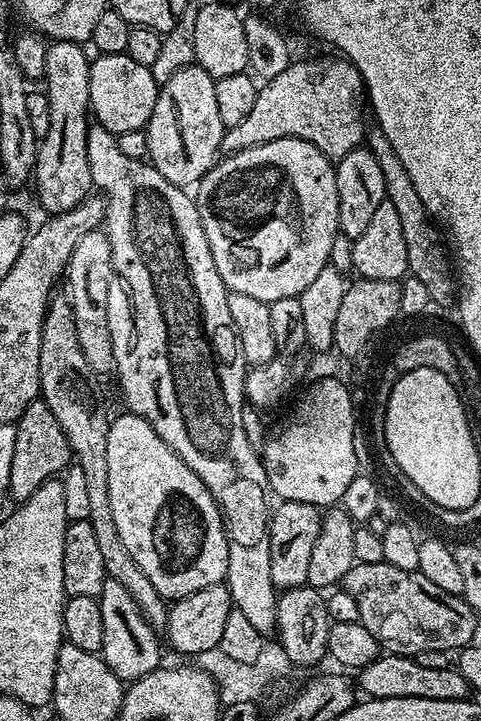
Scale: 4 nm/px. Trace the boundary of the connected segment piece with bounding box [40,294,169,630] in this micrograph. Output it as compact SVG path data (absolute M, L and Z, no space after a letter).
M53 295L49 299L46 318L42 322L40 396L53 412L54 418L57 419L58 428L68 439L75 467L80 468L86 477L87 494L90 501L90 514L87 519L90 526L94 526L94 534L102 553L102 566L106 566L106 574L109 578L122 582L122 586L126 586L126 590L130 590L130 594L138 602L138 606L149 624L160 630L168 620L169 605L164 597L158 594L158 590L154 590L154 582L150 582L150 578L146 578L146 574L142 574L142 566L138 566L138 562L134 562L134 558L130 558L130 550L126 550L126 545L122 543L122 538L118 534L118 526L114 523L114 514L110 510L110 478L106 470L106 438L110 420L109 417L104 417L103 410L96 408L95 402L92 401L92 384L88 381L88 376L90 377L90 369L86 362L86 354L82 354L82 346L78 346L78 330L74 326L72 301L67 295Z

